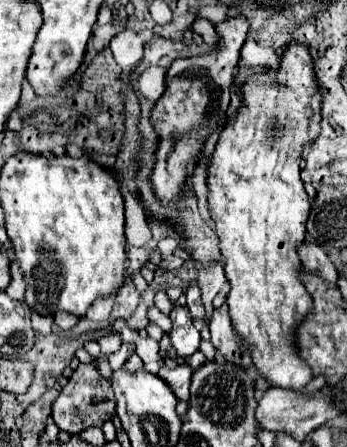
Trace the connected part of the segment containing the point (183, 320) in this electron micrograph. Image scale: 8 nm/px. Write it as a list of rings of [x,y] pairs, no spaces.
[[[173,304],[169,318],[173,322],[169,338],[171,338],[171,344],[177,350],[177,354],[191,356],[193,352],[197,352],[201,336],[199,336],[199,330],[193,324],[189,308],[181,306],[181,304]]]

